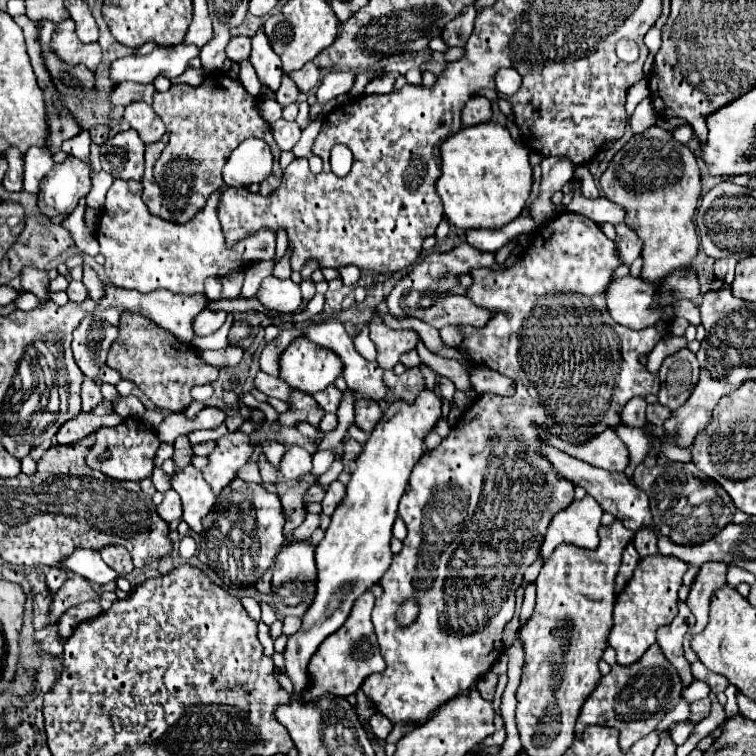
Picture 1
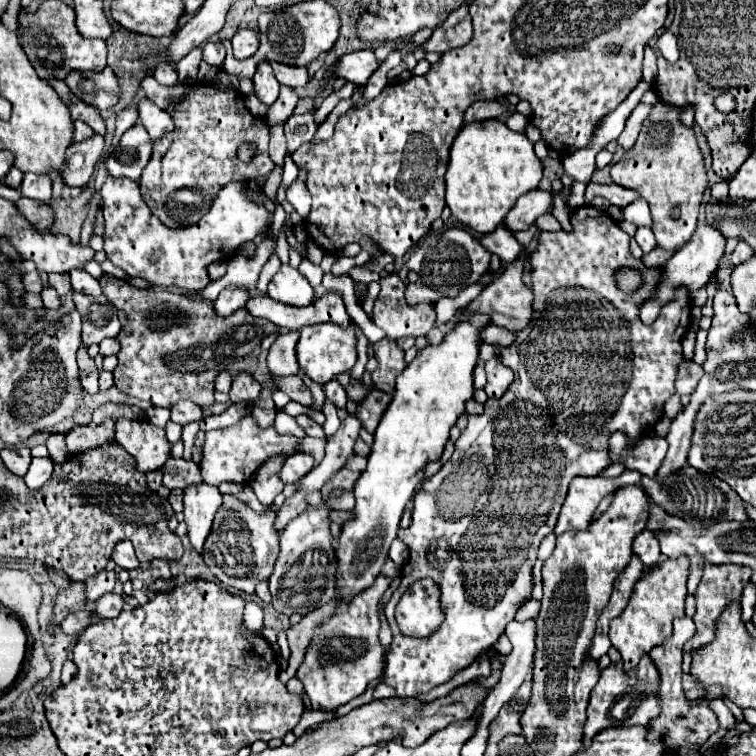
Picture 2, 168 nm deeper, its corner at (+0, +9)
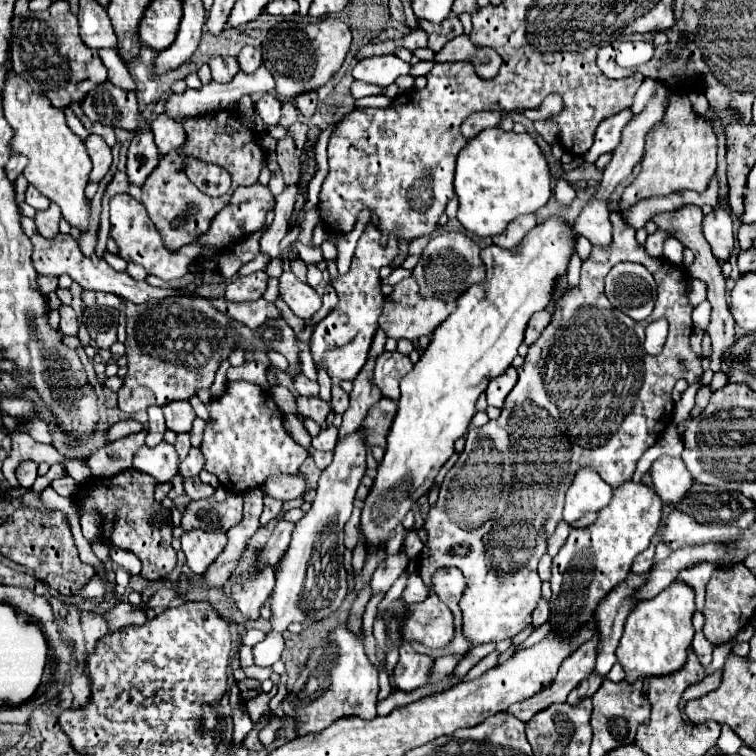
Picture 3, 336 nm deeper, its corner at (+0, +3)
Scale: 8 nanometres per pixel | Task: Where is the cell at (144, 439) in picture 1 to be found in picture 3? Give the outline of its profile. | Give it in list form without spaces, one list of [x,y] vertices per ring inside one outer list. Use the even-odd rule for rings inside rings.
[[[165,440],[153,448],[143,444],[133,456],[133,468],[151,474],[157,482],[169,482],[179,468],[175,446]]]

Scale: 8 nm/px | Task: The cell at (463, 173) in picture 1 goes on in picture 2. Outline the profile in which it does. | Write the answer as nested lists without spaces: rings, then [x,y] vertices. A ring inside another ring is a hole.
[[[501,120],[465,124],[453,142],[451,160],[445,174],[447,206],[461,224],[481,234],[489,234],[503,224],[517,198],[535,190],[541,178],[543,164],[535,156],[533,142],[529,142],[523,132],[509,130]]]

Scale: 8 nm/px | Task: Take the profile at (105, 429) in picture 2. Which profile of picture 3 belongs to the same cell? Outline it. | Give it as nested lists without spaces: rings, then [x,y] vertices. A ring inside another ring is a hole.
[[[145,430],[127,434],[93,452],[89,458],[85,458],[85,464],[91,468],[93,476],[113,476],[121,470],[131,468],[133,454],[137,452],[137,446],[141,446],[143,442],[145,442]]]

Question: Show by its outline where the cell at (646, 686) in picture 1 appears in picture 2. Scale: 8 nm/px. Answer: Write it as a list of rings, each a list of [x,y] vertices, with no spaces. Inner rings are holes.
[[[645,654],[641,658],[641,662],[637,664],[637,668],[625,672],[621,670],[621,664],[611,664],[601,672],[601,678],[597,682],[597,686],[591,692],[591,700],[587,706],[587,722],[585,722],[585,736],[583,742],[591,742],[593,736],[609,726],[647,726],[651,718],[655,718],[659,714],[659,700],[655,696],[655,690],[659,686],[659,672],[657,668],[651,664],[651,658]],[[629,698],[629,710],[625,714],[623,720],[615,720],[611,716],[611,708],[615,706],[615,702]]]

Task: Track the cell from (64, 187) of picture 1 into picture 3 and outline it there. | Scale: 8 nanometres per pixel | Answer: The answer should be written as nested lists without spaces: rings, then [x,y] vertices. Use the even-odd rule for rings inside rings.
[[[89,134],[89,138],[85,140],[85,148],[93,162],[93,168],[89,172],[89,182],[99,182],[111,166],[111,148],[97,134]]]

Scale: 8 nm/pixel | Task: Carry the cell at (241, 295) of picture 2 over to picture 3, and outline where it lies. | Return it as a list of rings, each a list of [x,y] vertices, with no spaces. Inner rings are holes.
[[[253,272],[243,278],[235,278],[225,288],[225,300],[227,302],[255,302],[263,296],[267,288],[267,274],[265,272]]]

